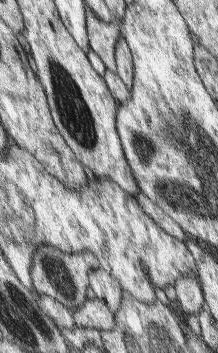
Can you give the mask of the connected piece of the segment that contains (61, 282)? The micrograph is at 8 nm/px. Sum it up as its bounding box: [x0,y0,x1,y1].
[34,244,100,312]

